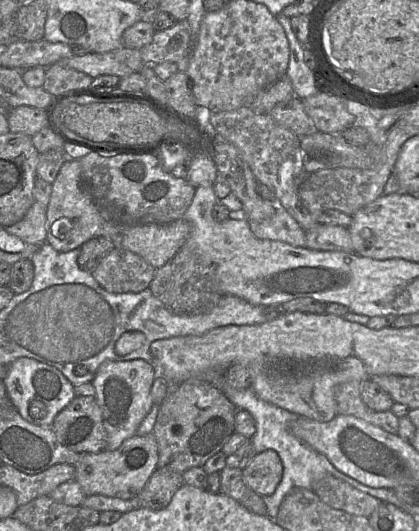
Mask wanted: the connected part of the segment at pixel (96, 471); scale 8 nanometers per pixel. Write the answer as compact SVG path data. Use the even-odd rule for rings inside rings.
M154 435L134 436L126 439L113 451L83 453L74 465L74 480L80 485L86 496L104 495L113 498L131 499L136 497L158 468L157 442Z

